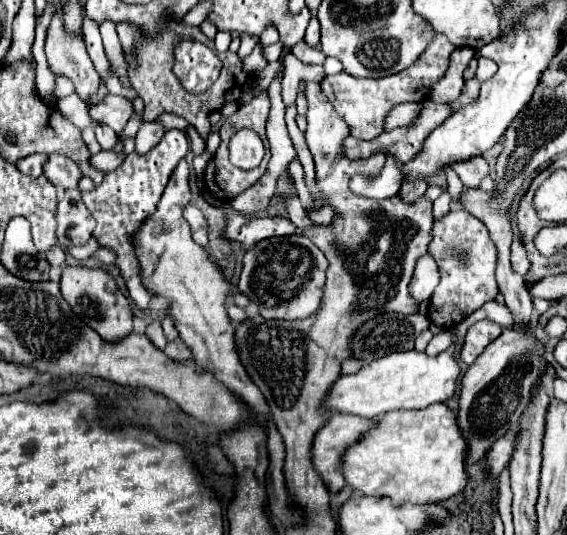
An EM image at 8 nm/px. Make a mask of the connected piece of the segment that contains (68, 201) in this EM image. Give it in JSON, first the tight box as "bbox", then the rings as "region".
{"bbox":[56,189,96,247],"region":[[[66,189],[62,193],[62,199],[58,201],[56,209],[56,221],[58,221],[56,229],[58,245],[62,247],[86,243],[96,227],[96,221],[82,203],[78,189]]]}

